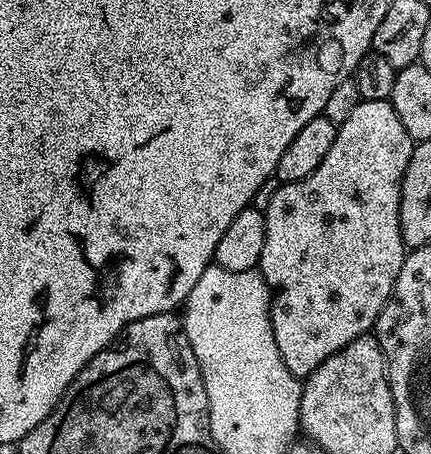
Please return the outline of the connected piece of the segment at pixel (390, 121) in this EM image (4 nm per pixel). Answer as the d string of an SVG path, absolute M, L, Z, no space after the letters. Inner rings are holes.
M361 100L358 106L354 106L350 118L346 118L346 122L342 122L337 127L334 146L330 146L326 158L322 158L322 166L318 166L314 174L298 182L281 184L279 190L270 198L267 208L263 209L265 245L262 246L258 271L264 275L268 291L272 294L274 342L290 374L306 378L318 366L322 366L322 362L326 362L330 354L342 350L350 342L354 342L354 338L369 335L375 329L376 319L380 317L382 306L387 300L392 299L394 282L402 270L402 262L406 255L406 245L400 233L400 187L402 178L406 174L406 162L410 162L413 143L410 134L406 134L406 126L402 126L402 118L398 118L391 100Z

